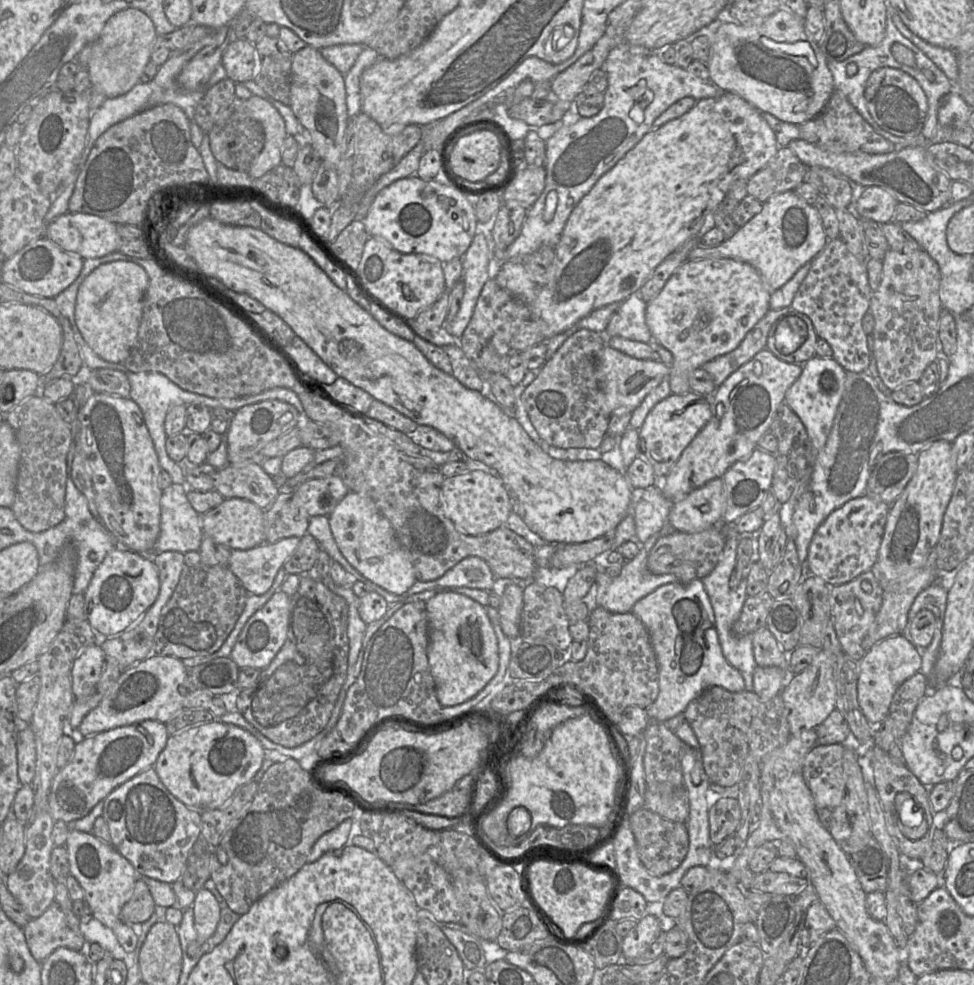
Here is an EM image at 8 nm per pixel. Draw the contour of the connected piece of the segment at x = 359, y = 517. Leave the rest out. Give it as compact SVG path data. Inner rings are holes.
M349 491L334 508L328 519L340 552L362 576L395 595L402 595L418 581L409 552L399 543L391 523L379 511L371 498Z

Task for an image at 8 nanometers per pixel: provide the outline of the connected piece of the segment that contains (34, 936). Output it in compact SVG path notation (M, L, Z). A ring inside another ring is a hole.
M55 900L41 916L23 927L23 933L31 955L40 963L60 947L80 951L87 945L83 934L69 927Z

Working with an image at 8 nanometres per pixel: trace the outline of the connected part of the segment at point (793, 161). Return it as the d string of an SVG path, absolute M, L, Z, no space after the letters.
M780 146L776 155L762 169L747 180L748 195L764 203L770 197L794 190L799 184L805 182L808 169L809 167L802 163L788 146Z

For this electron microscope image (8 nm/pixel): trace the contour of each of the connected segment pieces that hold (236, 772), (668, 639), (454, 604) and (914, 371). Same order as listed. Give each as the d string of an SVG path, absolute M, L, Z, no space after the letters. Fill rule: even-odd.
M219 719L169 736L154 769L166 789L197 811L223 807L242 785L252 781L264 760L264 747L247 730Z
M695 579L688 583L674 582L660 586L638 600L631 612L648 631L658 664L659 693L656 700L647 708L627 707L617 724L610 721L616 732L621 735L641 735L650 719L663 723L678 714L683 714L692 700L712 686L719 686L730 692L745 690L742 674L728 663L722 653L716 631L714 611L701 579Z
M439 593L426 601L427 656L442 707L462 704L477 695L499 667L498 643L484 606L458 593Z
M921 247L890 248L882 265L882 281L873 291L870 301L874 329L868 335L868 346L879 379L889 391L894 391L908 383L918 382L925 369L940 356L941 273L936 261Z

